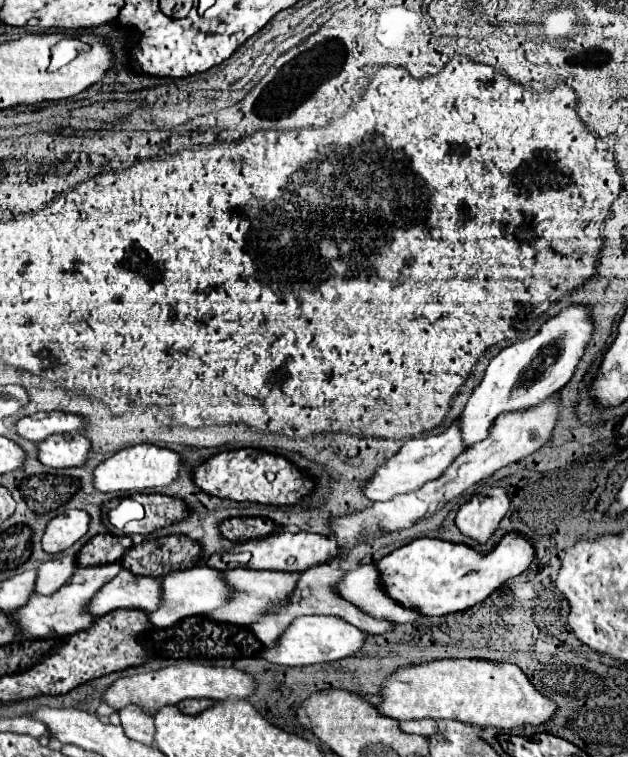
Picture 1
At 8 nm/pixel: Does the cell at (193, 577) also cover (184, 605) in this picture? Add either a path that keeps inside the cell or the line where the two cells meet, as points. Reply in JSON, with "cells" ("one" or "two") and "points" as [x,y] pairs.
{"cells":"one","points":[[188,591]]}

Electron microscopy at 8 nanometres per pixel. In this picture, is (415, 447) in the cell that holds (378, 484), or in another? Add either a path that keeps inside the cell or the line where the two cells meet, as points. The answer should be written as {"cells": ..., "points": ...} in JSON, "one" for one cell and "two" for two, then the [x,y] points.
{"cells":"one","points":[[402,471]]}

